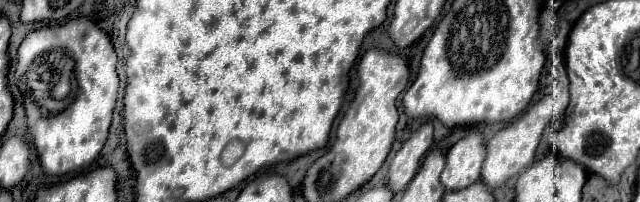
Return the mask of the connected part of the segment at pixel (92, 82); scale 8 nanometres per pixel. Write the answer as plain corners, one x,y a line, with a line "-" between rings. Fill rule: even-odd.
74,17
64,25
30,31
18,49
16,85
24,95
28,133
34,139
46,175
66,175
70,171
78,171
100,155
108,137
108,127
112,123
120,81
116,73
116,53
110,37
98,29
92,19

